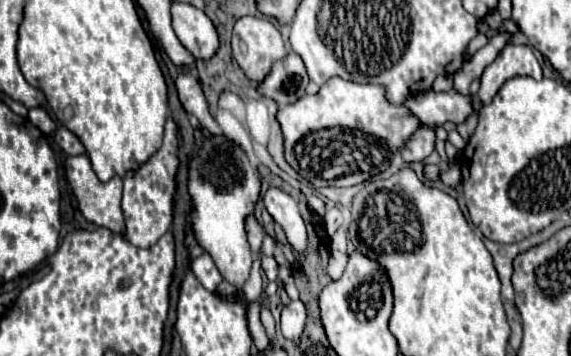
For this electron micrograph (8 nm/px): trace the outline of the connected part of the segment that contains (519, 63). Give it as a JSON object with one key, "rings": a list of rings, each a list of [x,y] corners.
{"rings":[[[506,45],[498,53],[498,57],[484,69],[480,77],[480,91],[478,91],[482,105],[488,105],[498,93],[498,89],[504,85],[504,81],[516,75],[542,79],[540,63],[536,61],[532,49],[526,45]]]}

